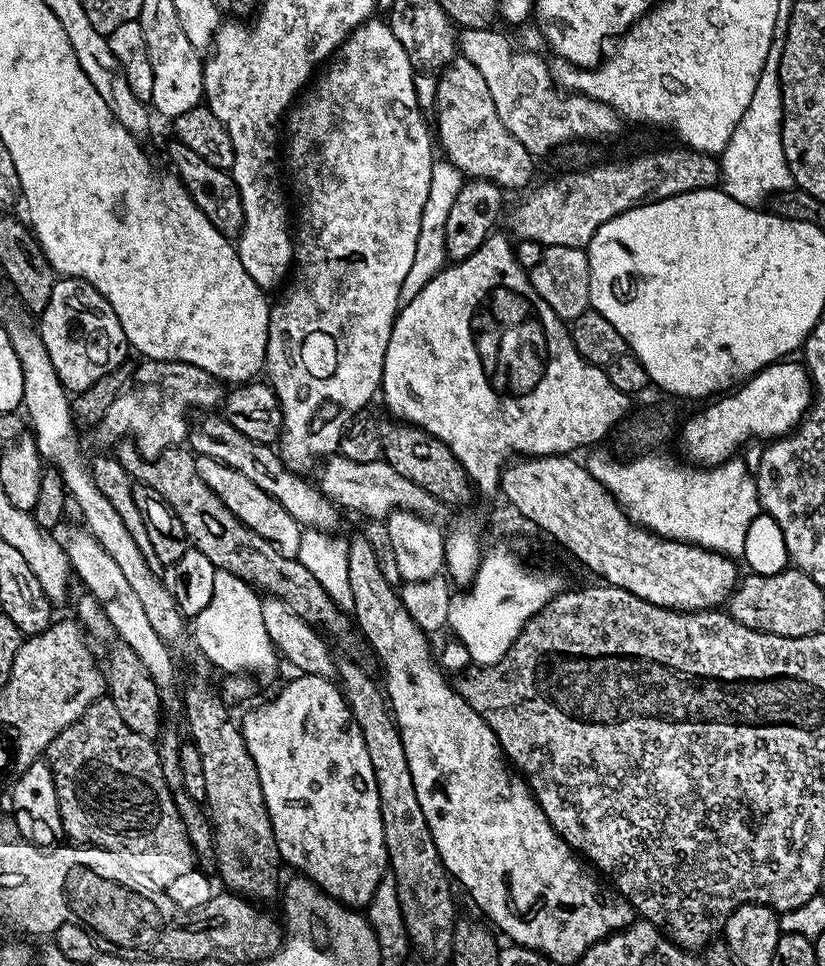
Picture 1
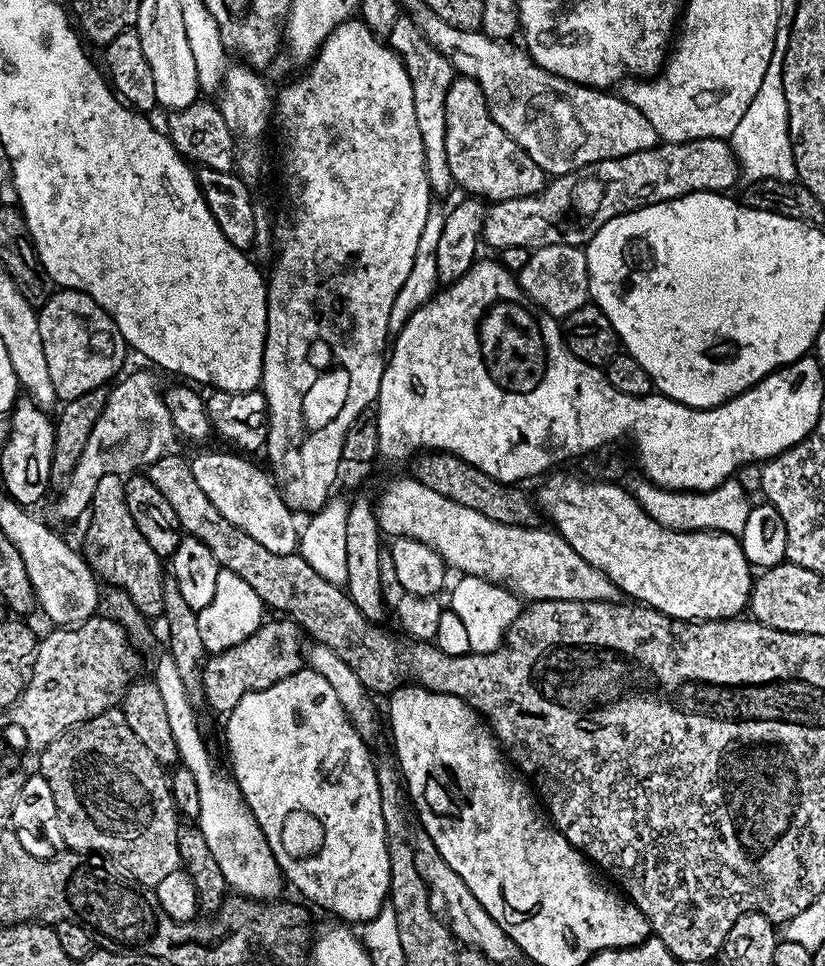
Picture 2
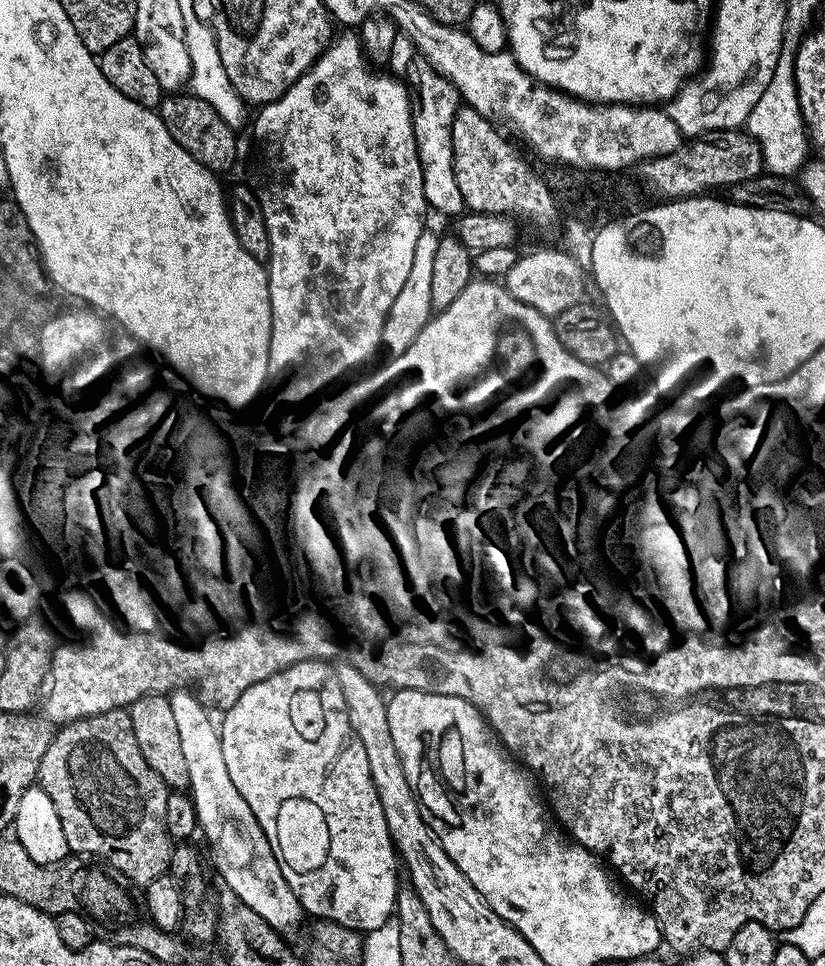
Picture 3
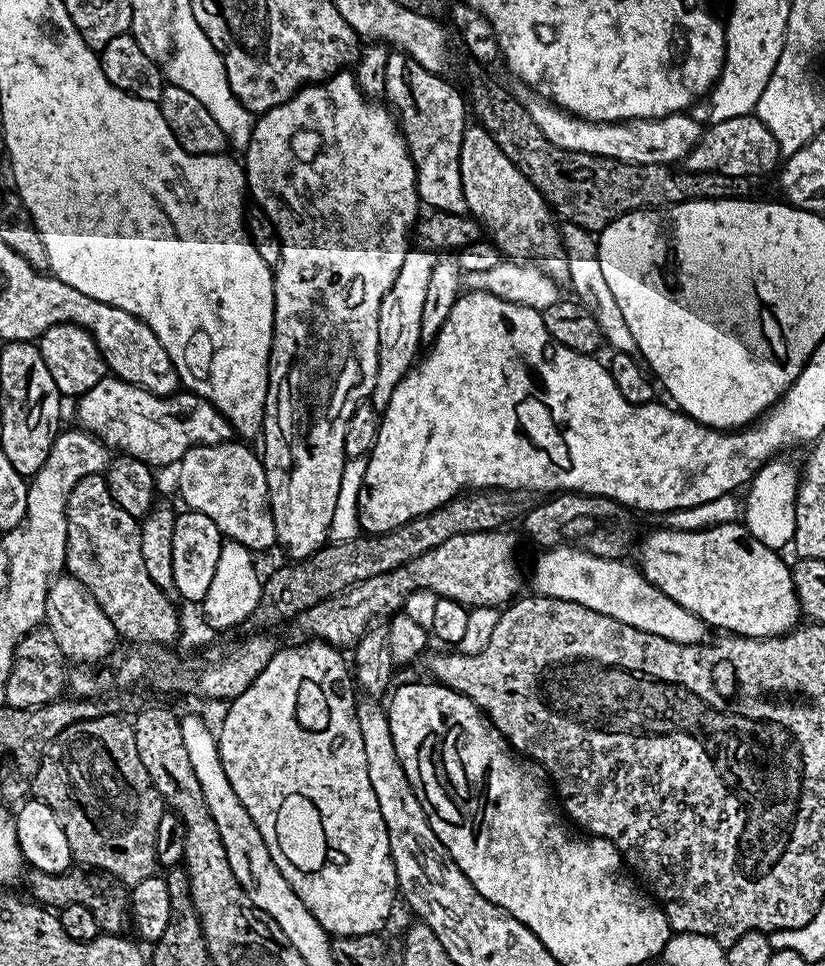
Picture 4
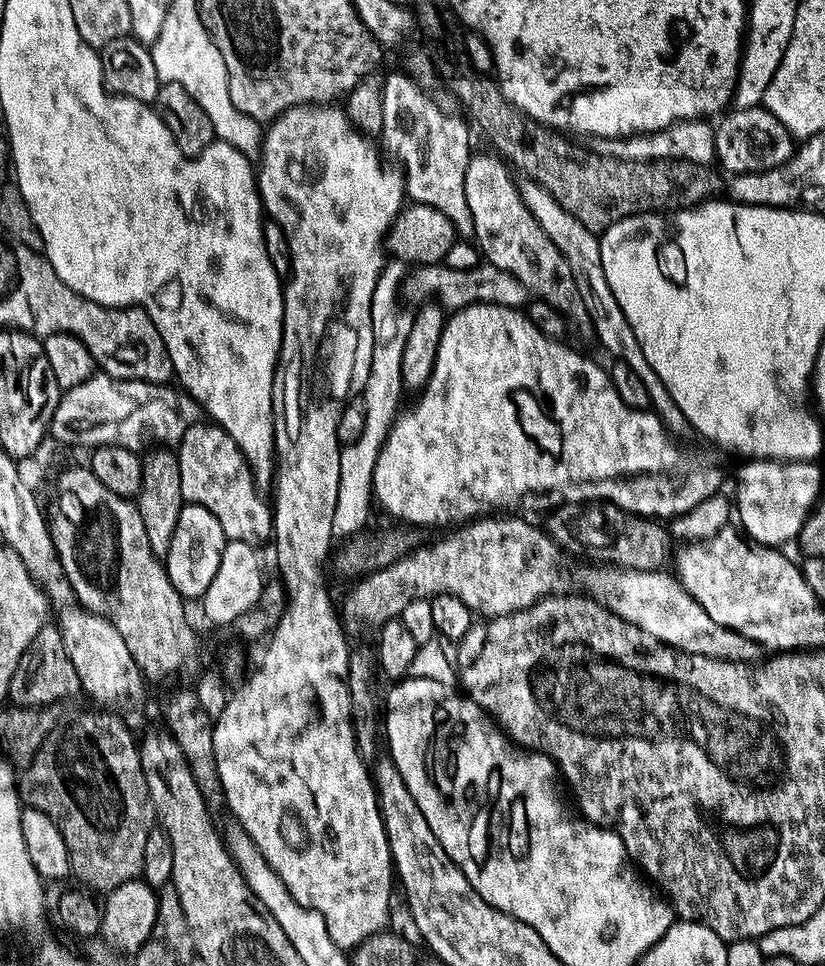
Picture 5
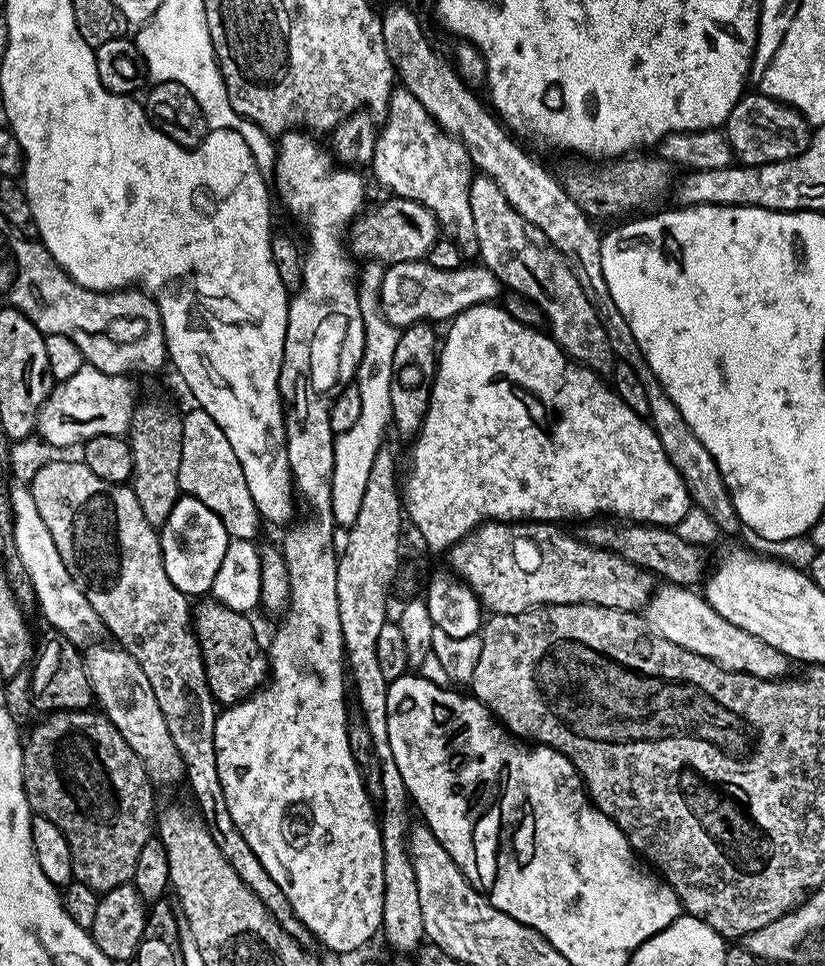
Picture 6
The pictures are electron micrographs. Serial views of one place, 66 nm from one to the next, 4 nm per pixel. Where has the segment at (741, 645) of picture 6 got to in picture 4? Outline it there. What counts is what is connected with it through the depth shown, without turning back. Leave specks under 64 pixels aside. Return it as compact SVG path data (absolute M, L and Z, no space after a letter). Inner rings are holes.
M573 546L553 547L543 555L532 576L532 584L536 587L533 589L539 595L578 602L578 606L586 606L598 614L606 614L618 622L626 622L626 626L634 626L670 642L705 643L707 636L704 635L710 632L709 625L690 614L690 610L678 606L674 598L662 594L662 590L651 584L637 565L635 568L623 559L607 560Z

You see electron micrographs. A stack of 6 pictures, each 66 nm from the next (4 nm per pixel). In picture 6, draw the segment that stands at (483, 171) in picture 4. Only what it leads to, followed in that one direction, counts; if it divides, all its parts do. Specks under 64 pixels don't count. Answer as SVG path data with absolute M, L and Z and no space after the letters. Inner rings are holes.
M486 175L472 177L470 210L474 214L474 234L478 234L479 263L488 267L505 289L520 292L543 310L547 335L572 360L597 374L611 373L614 357L610 342L606 342L606 330L602 330L594 306L562 253L537 226L514 210L498 183Z

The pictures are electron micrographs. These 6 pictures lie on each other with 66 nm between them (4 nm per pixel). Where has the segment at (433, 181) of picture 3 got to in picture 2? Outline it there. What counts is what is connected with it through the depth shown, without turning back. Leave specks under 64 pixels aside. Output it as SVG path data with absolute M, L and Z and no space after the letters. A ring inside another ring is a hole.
M400 14L392 33L386 38L396 55L404 61L406 74L412 79L414 114L424 143L424 161L428 171L428 187L433 193L453 191L450 162L446 162L446 94L454 79L452 62L444 57L423 34L411 15Z

